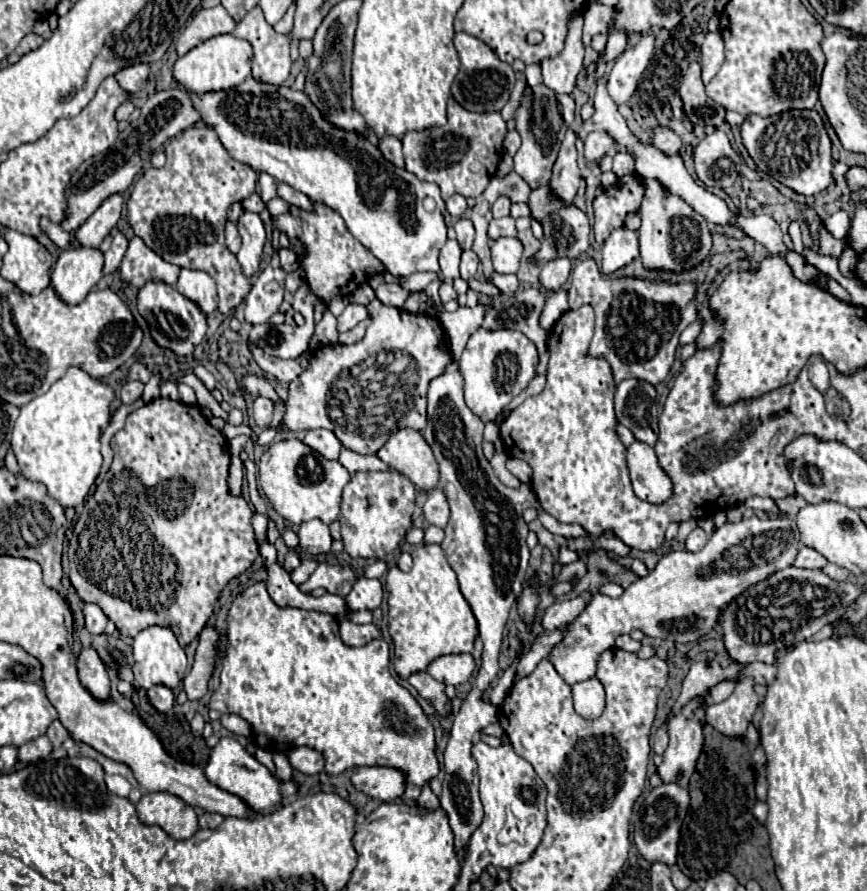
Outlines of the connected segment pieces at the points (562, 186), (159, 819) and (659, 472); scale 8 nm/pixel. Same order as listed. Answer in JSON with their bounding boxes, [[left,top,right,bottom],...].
[[551,129,581,203],[137,793,199,841],[627,441,671,503]]

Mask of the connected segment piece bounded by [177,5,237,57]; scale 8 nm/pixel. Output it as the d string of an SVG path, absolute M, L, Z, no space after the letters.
M217 5L213 9L201 9L195 13L191 23L185 27L185 31L179 35L177 53L181 57L187 51L191 51L193 47L197 47L199 43L203 43L215 35L231 33L235 27L237 27L235 19L227 13L227 9L223 5Z

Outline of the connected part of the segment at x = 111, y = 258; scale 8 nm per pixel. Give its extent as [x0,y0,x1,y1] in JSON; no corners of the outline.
[103,233,129,275]

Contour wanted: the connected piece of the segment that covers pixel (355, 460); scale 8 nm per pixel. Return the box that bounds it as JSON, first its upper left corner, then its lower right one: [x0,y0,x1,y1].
[338,447,393,475]

